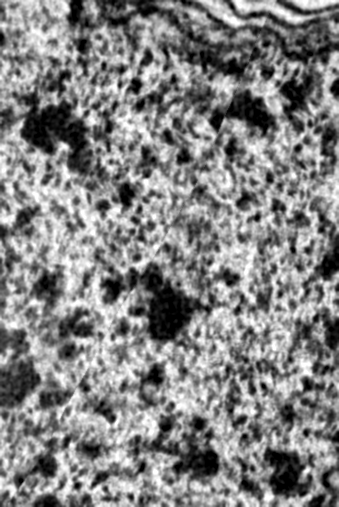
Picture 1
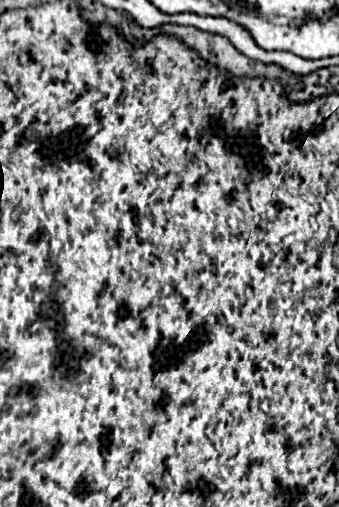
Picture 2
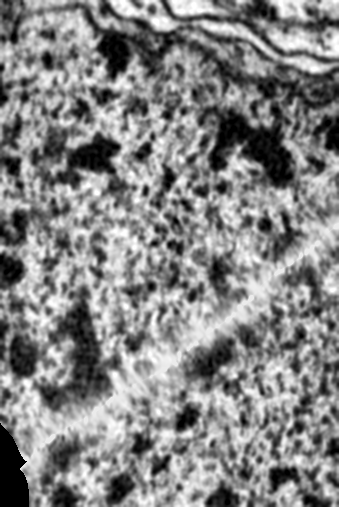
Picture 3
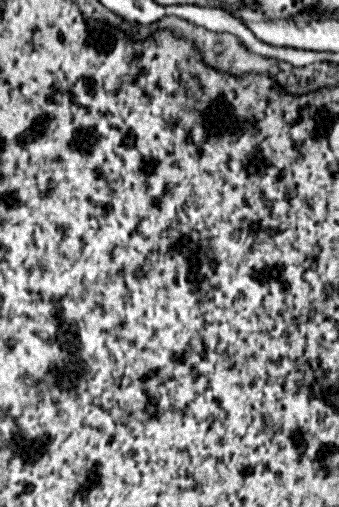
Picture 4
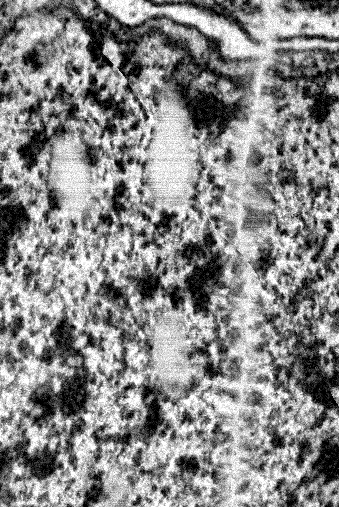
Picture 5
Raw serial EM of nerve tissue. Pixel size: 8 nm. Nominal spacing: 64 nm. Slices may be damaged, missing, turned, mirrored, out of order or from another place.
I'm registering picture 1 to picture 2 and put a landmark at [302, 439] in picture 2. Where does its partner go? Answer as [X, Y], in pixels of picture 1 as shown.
[296, 409]

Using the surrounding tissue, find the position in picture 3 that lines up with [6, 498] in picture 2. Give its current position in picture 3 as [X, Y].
[44, 500]

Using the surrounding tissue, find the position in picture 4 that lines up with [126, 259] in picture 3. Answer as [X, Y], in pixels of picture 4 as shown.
[107, 245]

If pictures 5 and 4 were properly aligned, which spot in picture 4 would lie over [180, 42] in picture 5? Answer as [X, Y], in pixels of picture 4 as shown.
[186, 43]

